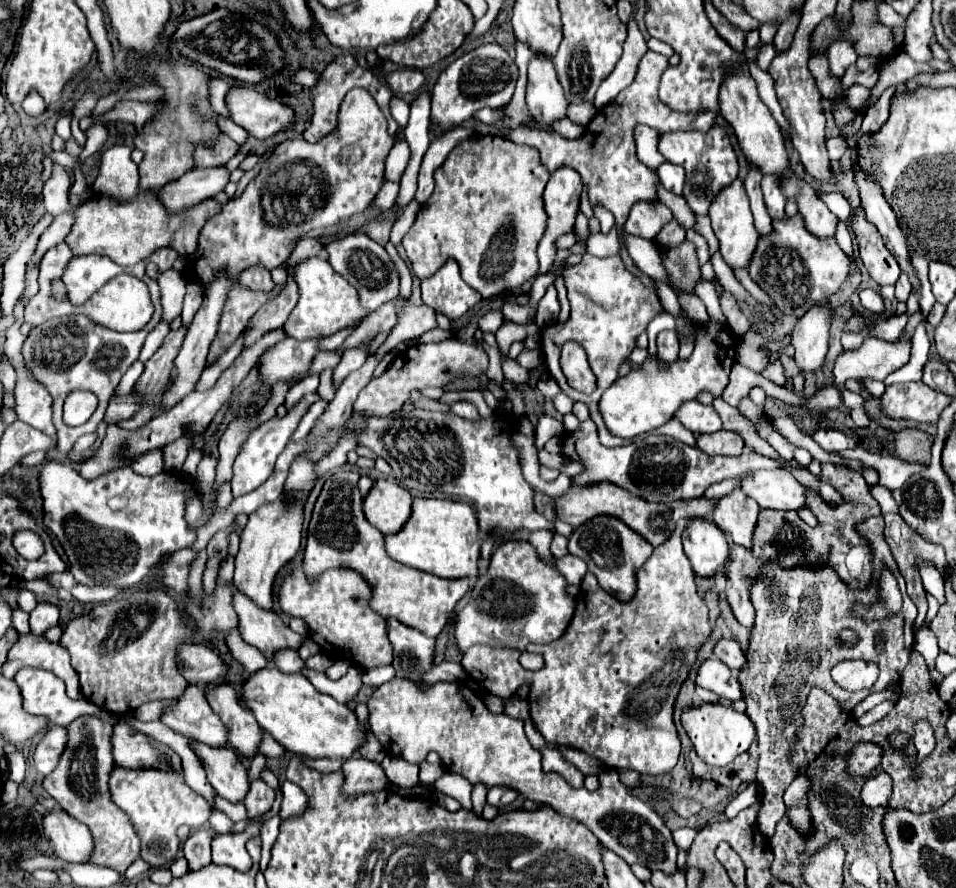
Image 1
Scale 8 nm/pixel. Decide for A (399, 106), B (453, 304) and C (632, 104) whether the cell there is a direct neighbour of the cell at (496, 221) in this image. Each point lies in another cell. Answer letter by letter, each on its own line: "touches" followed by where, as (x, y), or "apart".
A: apart
B: touches (459, 273)
C: touches (537, 151)

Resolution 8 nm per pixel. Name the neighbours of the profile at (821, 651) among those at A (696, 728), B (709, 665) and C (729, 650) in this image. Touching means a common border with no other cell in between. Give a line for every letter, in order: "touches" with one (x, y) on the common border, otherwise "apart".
A: touches (753, 723)
B: touches (739, 685)
C: touches (745, 663)

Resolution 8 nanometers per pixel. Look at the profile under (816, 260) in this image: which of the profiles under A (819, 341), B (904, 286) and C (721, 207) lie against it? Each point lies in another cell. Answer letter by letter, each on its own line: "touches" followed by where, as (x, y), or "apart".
A: touches (812, 308)
B: apart
C: touches (753, 253)

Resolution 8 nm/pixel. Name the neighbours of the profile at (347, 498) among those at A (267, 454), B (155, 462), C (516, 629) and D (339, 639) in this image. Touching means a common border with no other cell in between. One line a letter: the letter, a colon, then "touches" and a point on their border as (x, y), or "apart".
A: apart
B: apart
C: touches (467, 592)
D: touches (357, 573)

